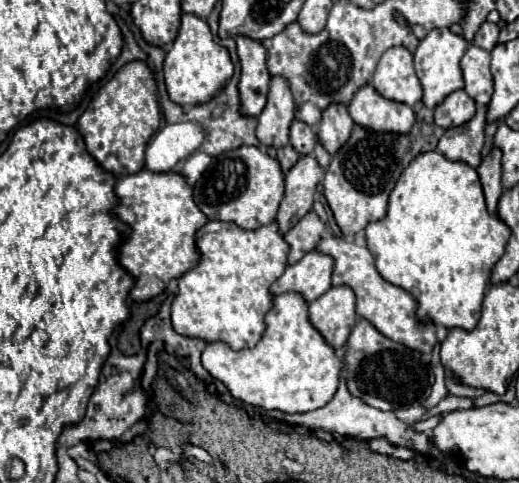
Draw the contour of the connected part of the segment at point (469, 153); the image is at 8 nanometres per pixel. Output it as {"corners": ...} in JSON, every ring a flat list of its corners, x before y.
{"corners":[[478,107,476,115,468,123,444,131,444,135,438,141,438,151,452,161,466,161,468,165,478,167,482,161,484,125,486,107]]}

